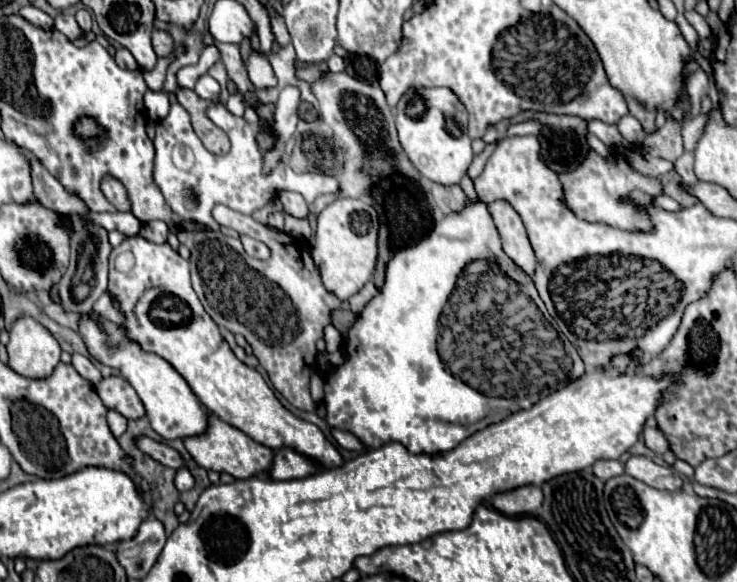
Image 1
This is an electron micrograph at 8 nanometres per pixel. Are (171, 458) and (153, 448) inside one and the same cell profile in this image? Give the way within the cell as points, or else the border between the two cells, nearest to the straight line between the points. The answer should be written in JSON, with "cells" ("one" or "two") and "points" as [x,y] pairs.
{"cells":"one","points":[[167,451]]}

